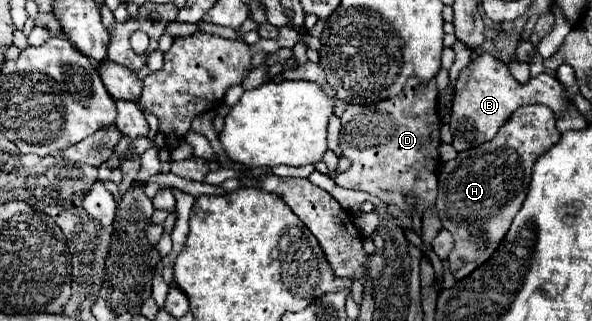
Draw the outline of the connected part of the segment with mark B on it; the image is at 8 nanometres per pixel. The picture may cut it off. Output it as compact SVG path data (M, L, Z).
M479 53L457 77L453 87L453 105L451 105L451 133L453 133L453 147L457 151L481 145L495 137L499 127L511 117L517 107L543 103L553 109L555 115L565 115L571 111L571 101L567 99L563 85L547 75L541 73L527 83L517 83L509 73L509 67L493 57L491 53Z

